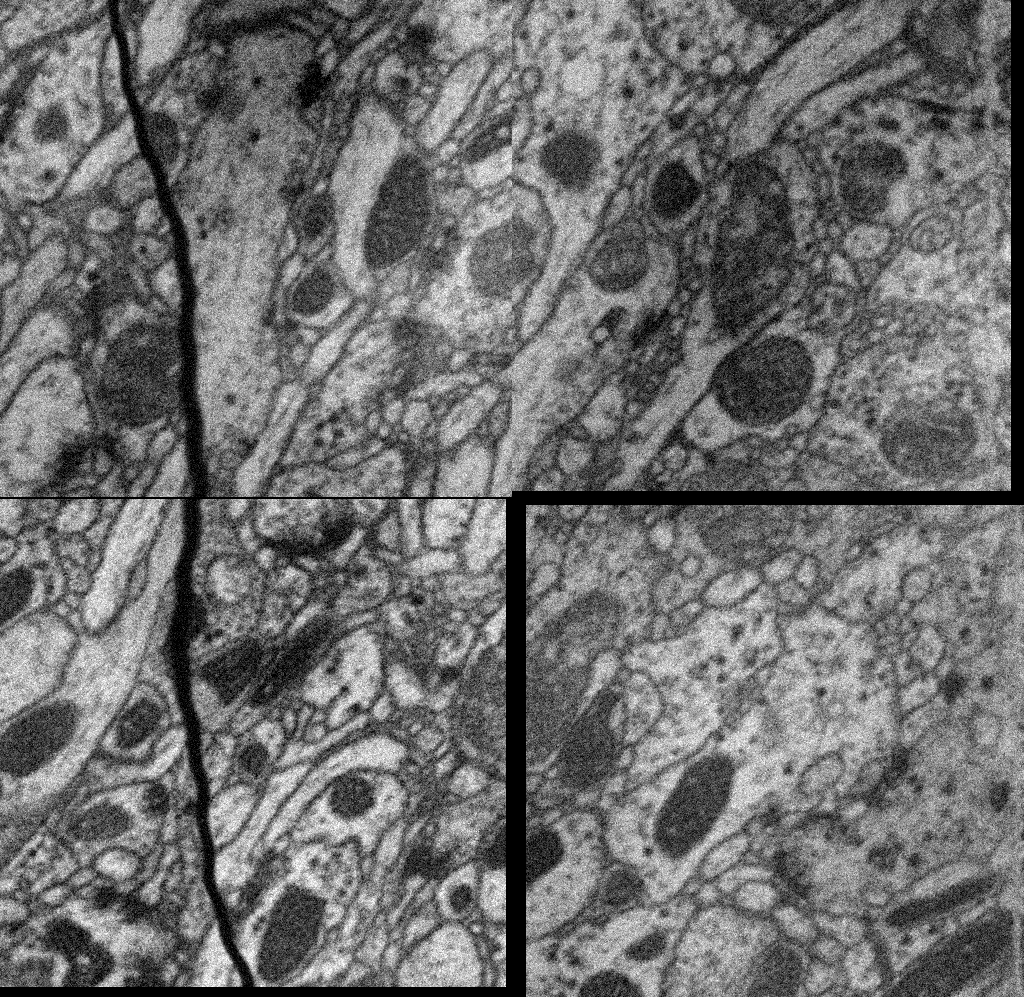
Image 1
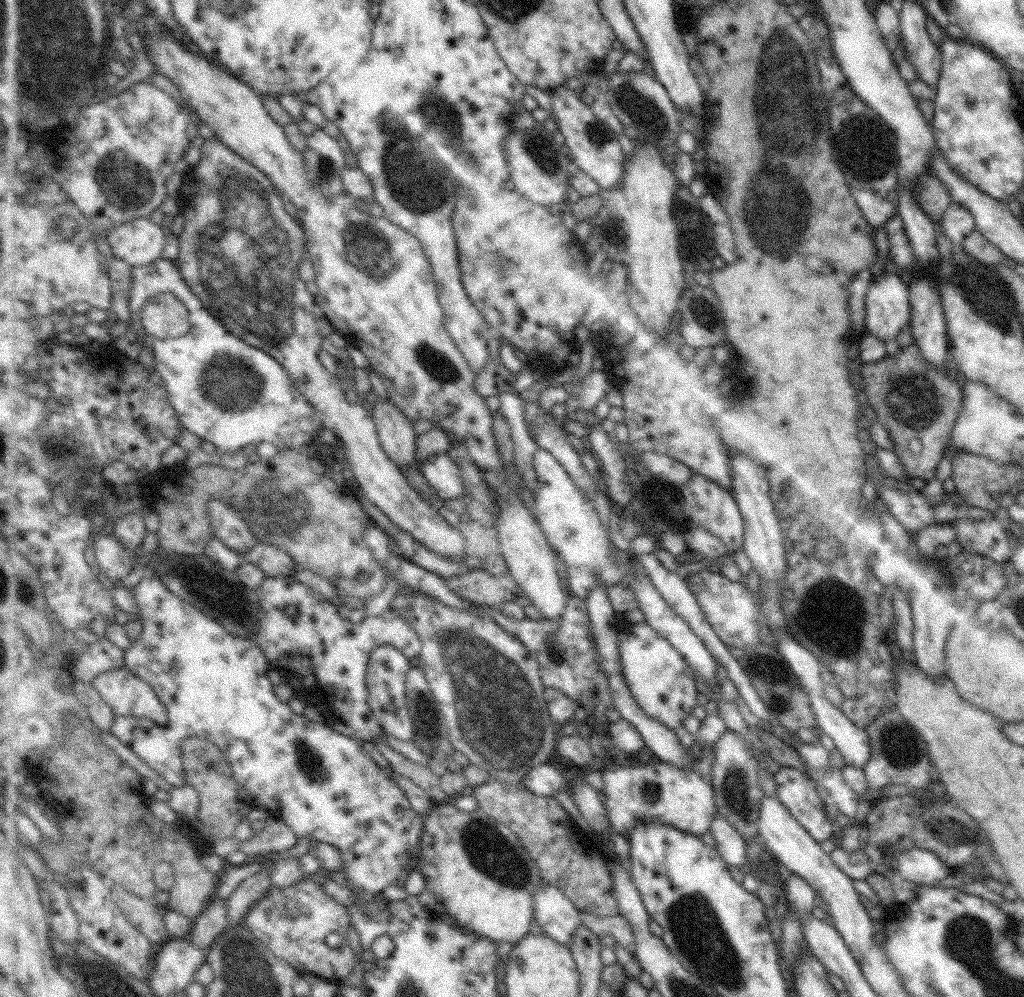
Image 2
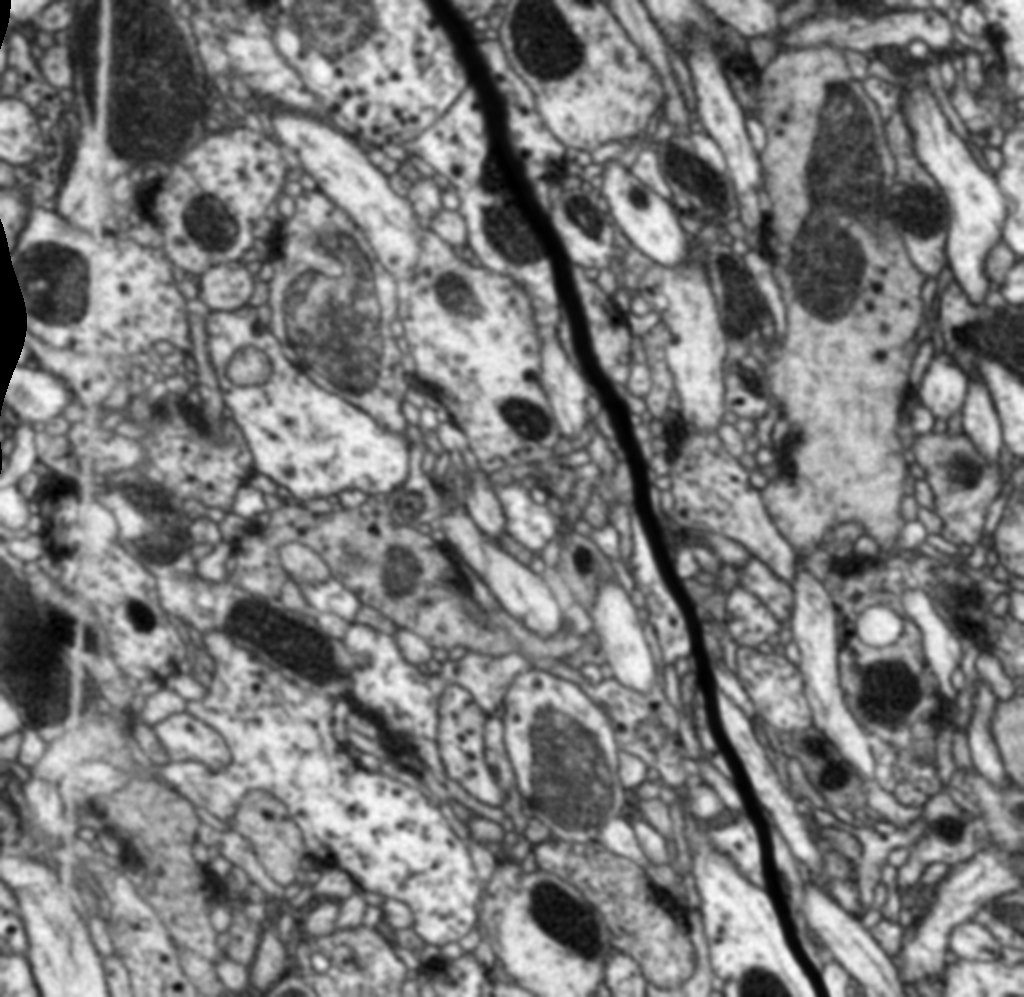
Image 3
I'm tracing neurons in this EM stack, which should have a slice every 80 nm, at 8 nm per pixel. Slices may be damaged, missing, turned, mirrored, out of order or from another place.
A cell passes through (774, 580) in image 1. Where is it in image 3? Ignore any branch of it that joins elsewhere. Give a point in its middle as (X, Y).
(300, 563)

